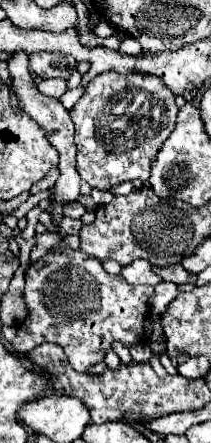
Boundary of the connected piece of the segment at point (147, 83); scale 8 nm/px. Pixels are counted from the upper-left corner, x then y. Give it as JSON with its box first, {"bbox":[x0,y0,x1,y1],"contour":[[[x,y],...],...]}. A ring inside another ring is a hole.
{"bbox":[69,73,179,191],"contour":[[[101,73],[91,79],[85,95],[75,103],[69,111],[75,123],[75,145],[77,145],[77,171],[91,189],[109,191],[123,181],[141,179],[147,181],[151,173],[151,163],[155,161],[161,145],[175,129],[175,117],[179,107],[175,105],[175,95],[159,81],[159,77],[151,75],[135,75],[123,77],[121,73]]]}

